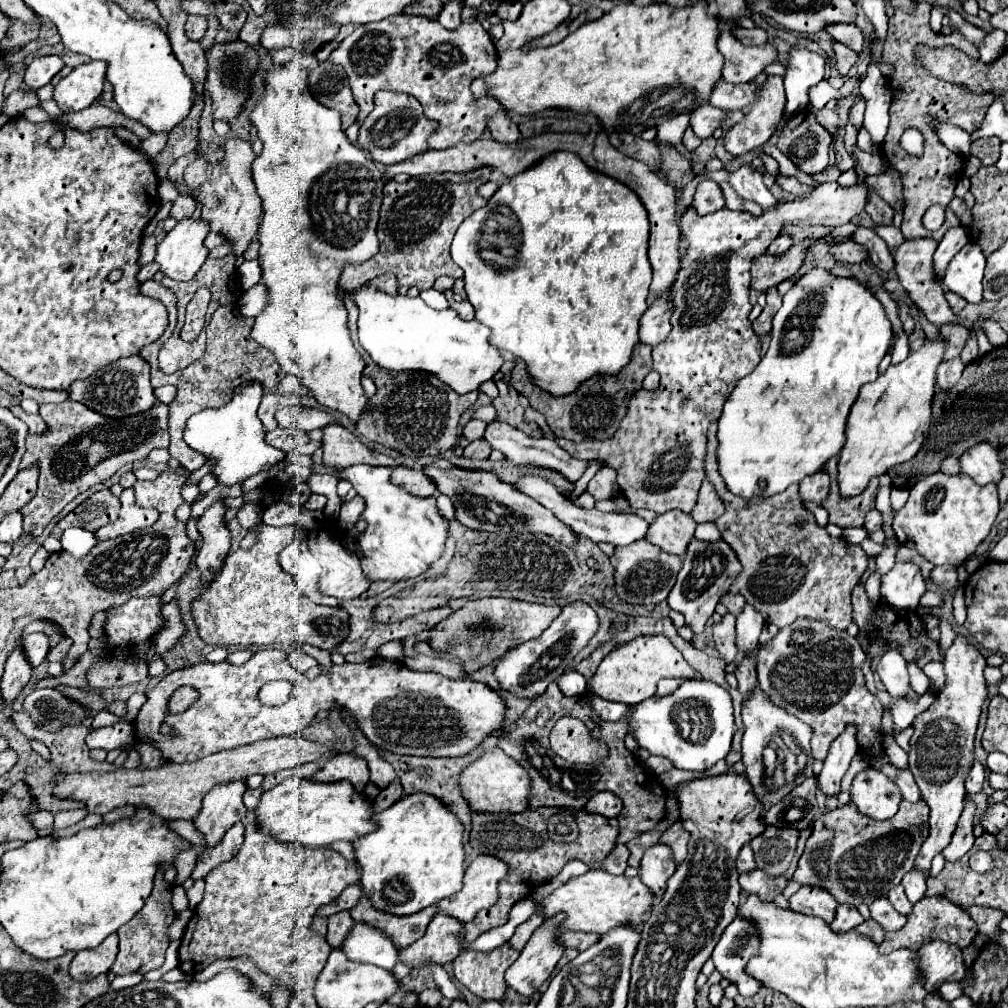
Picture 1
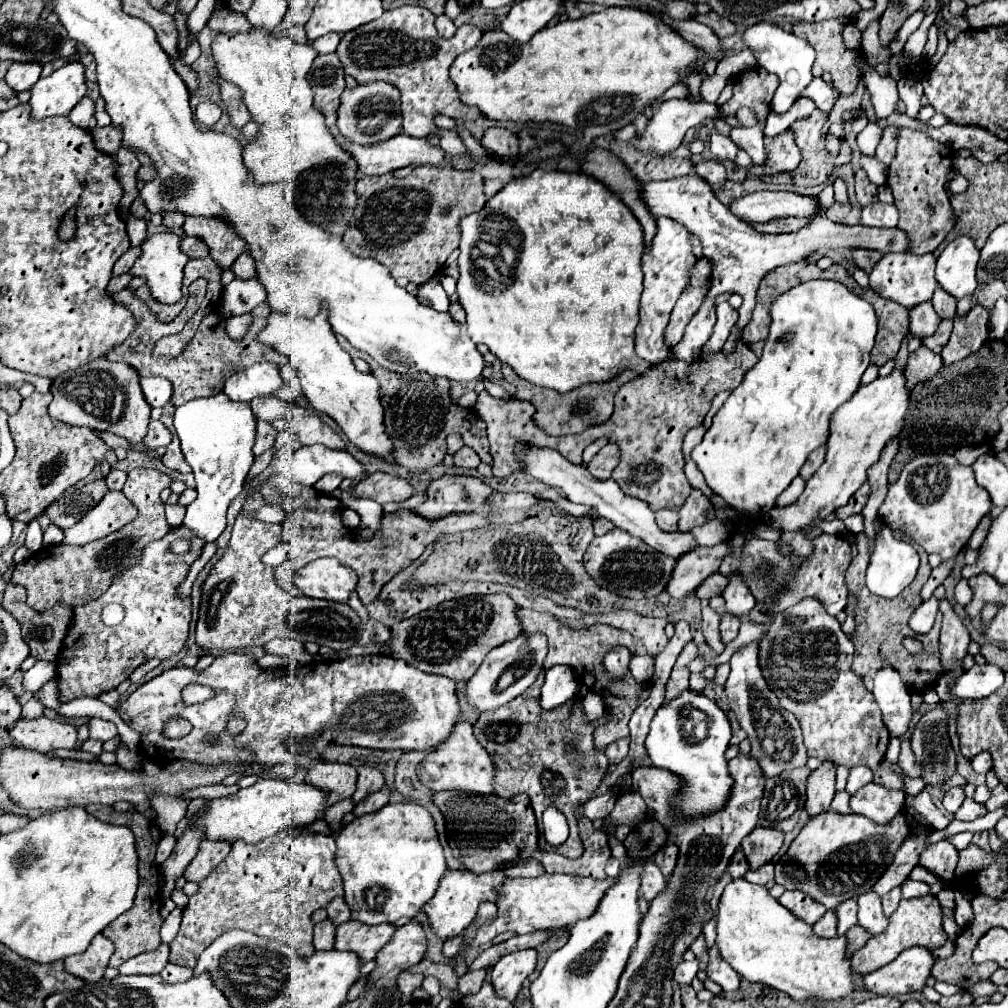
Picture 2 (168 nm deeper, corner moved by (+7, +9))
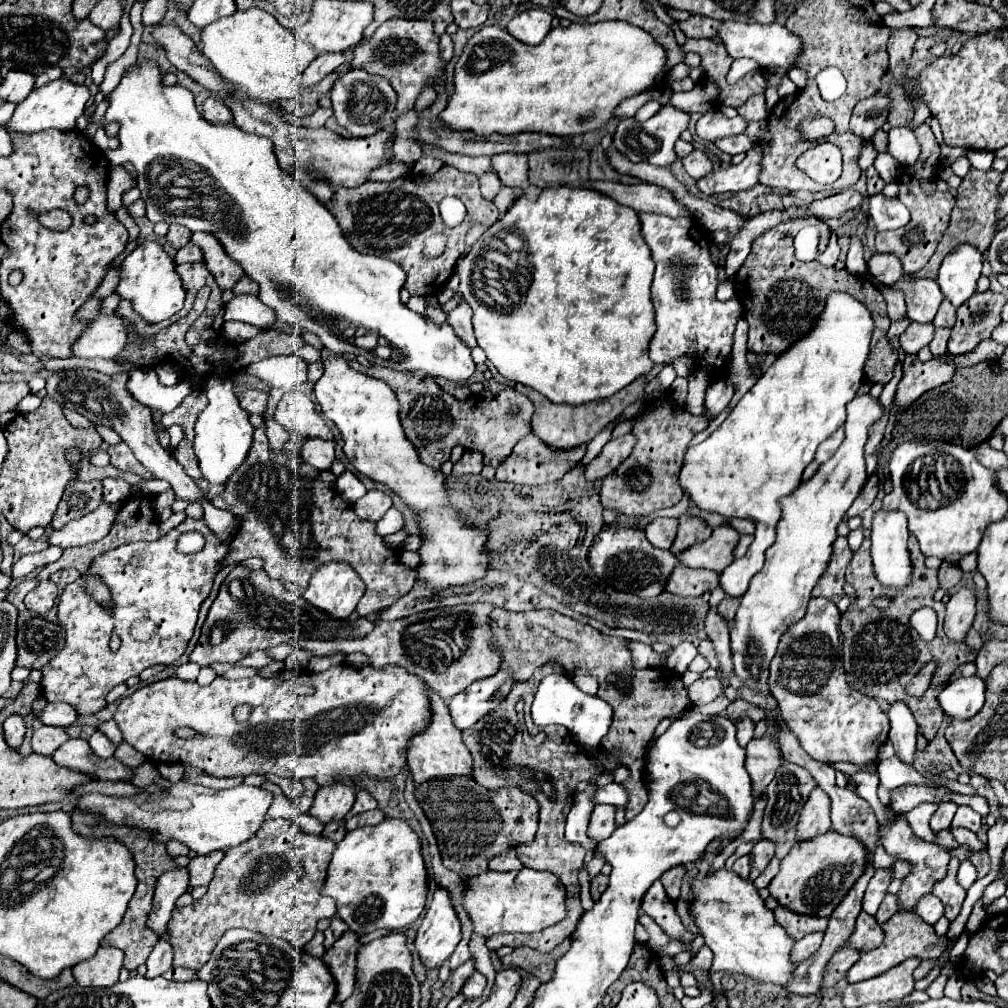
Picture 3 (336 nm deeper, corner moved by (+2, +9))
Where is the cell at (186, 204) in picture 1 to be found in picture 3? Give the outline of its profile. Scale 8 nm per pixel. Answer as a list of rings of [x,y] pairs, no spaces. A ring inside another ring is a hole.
[[[170,226],[168,234],[166,234],[166,240],[172,244],[172,248],[180,250],[182,246],[186,246],[190,242],[190,236],[192,232],[188,228],[182,228],[182,226]]]

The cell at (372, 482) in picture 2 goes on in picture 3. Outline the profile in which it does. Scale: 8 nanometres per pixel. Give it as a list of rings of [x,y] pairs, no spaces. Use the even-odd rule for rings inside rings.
[[[370,490],[366,492],[354,506],[352,510],[356,512],[356,516],[360,520],[366,520],[366,522],[378,522],[386,510],[392,506],[392,500],[386,492],[380,492],[380,490]]]

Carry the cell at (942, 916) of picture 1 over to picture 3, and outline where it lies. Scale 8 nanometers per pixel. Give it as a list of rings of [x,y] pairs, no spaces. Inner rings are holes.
[[[896,912],[888,922],[882,924],[882,930],[884,930],[884,942],[876,950],[870,950],[858,958],[858,962],[846,974],[848,982],[862,982],[862,980],[874,978],[886,970],[902,964],[908,958],[936,960],[948,946],[948,938],[938,936],[934,932],[934,928],[930,924],[922,922],[916,912]]]

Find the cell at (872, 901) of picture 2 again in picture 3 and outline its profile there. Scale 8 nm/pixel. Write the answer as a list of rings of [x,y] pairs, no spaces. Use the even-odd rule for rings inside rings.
[[[860,912],[858,920],[856,920],[856,930],[852,932],[852,936],[848,938],[848,942],[844,946],[850,946],[864,954],[864,952],[878,948],[882,944],[882,940],[884,940],[882,928],[874,920],[874,916],[866,916],[864,912]]]

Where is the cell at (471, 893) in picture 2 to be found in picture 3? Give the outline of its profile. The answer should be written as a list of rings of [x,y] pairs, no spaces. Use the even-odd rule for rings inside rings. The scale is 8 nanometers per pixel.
[[[438,888],[432,896],[430,908],[416,932],[414,948],[426,970],[440,968],[460,942],[460,922],[452,910],[450,896]]]

